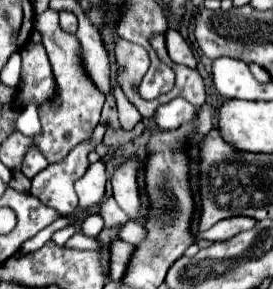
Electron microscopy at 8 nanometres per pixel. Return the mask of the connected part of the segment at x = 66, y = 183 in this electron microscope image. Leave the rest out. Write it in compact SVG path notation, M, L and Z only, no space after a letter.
M98 124L94 128L94 134L86 140L74 146L70 154L48 168L44 168L40 174L32 178L32 190L36 198L40 198L45 205L56 209L61 213L73 213L78 207L78 197L74 192L74 182L84 176L88 168L88 154L92 148L96 148L102 142L104 132L108 130L108 124Z

